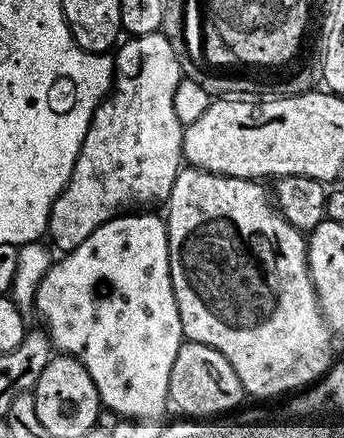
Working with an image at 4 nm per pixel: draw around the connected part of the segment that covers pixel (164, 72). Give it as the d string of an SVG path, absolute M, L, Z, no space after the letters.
M162 30L126 41L118 48L119 55L114 56L113 86L93 113L73 173L49 213L45 235L59 253L77 249L105 221L166 204L185 163L185 125L175 112L181 57Z

